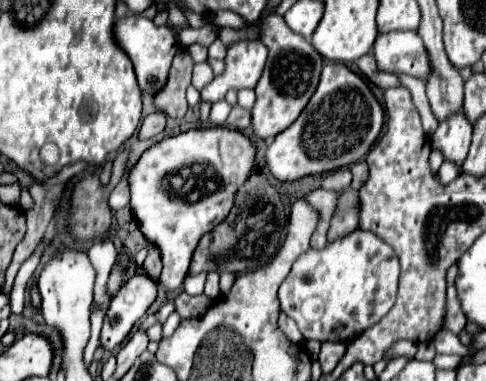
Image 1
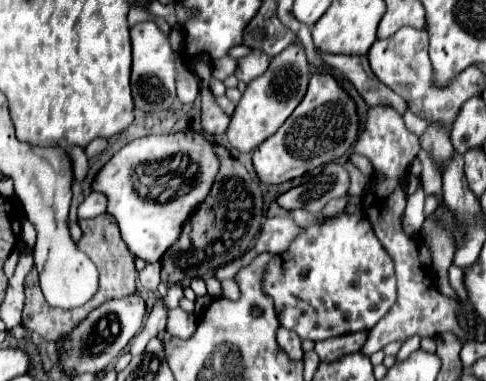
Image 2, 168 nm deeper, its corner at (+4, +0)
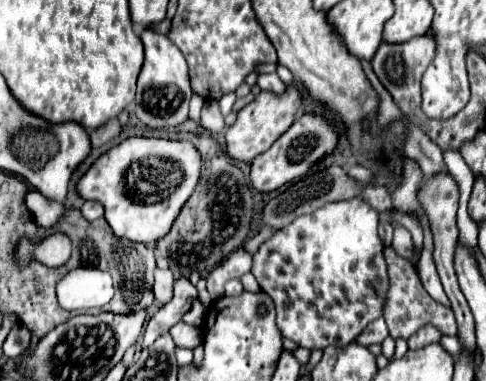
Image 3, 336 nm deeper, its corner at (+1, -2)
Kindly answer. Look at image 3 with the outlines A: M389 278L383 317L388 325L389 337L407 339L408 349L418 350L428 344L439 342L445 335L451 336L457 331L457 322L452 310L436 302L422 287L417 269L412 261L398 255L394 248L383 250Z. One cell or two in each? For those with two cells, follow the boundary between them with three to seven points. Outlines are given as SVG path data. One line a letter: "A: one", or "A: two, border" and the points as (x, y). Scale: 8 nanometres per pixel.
A: two, border (444, 335), (434, 325), (424, 324), (407, 339)

